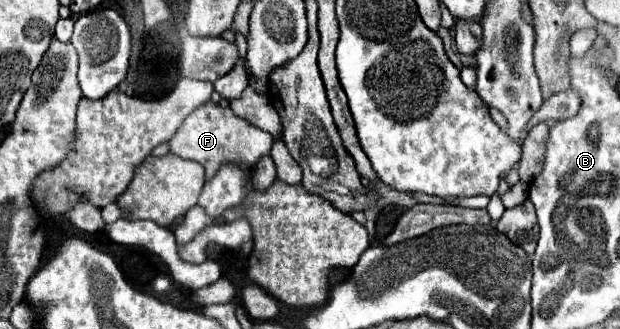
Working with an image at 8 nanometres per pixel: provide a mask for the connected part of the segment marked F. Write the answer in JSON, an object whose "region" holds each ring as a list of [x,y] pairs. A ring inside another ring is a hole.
{"region":[[[206,102],[184,118],[182,126],[176,130],[176,134],[170,138],[168,144],[172,154],[200,162],[206,168],[206,180],[210,180],[224,162],[232,162],[232,164],[240,162],[244,168],[248,166],[254,168],[264,154],[270,154],[272,142],[274,136],[270,132],[264,132],[252,126],[250,122],[238,118],[228,106],[222,108],[220,104]]]}

